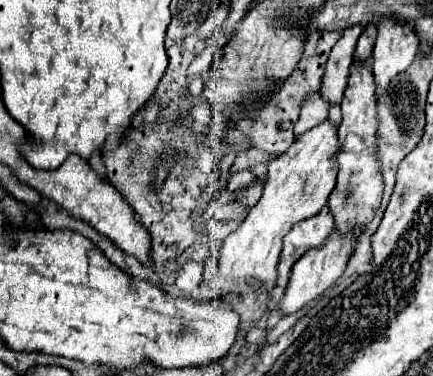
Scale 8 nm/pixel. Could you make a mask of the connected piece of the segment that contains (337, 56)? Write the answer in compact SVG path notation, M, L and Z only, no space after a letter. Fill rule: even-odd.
M361 26L347 28L331 50L331 56L325 66L325 76L321 80L321 90L319 90L321 98L329 106L341 104L343 100L343 92L347 88L347 78L349 78L349 68L353 62L353 48L361 32L363 32Z

